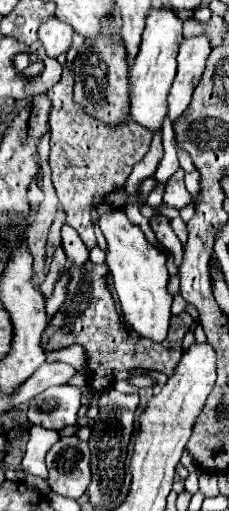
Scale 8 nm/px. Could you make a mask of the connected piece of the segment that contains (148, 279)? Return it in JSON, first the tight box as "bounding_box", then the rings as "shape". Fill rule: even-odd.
{"bounding_box":[98,210,172,342],"shape":[[[122,210],[104,214],[98,224],[108,242],[106,264],[114,280],[114,290],[122,304],[126,324],[130,324],[140,336],[162,342],[166,338],[172,318],[172,294],[168,290],[170,274],[166,270],[166,254],[162,254],[154,244],[150,244],[144,232],[136,224],[132,224]]]}

